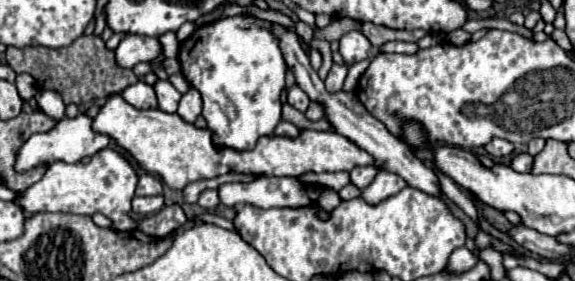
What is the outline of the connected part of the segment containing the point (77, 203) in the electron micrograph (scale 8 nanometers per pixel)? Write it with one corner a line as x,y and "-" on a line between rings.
104,148
90,158
88,164
74,162
54,162
48,166
42,180
30,186
26,192
18,194
18,204
28,212
70,212
70,214
88,214
102,212
112,220
112,230
128,232
138,226
130,216
130,202
134,198
134,190
138,184
138,176
132,166
112,148

